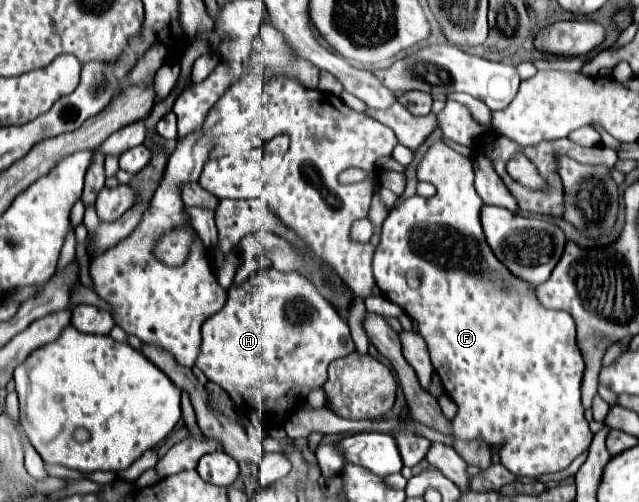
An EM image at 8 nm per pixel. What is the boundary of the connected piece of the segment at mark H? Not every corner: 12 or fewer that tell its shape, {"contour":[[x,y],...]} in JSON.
{"contour":[[260,270],[202,324],[196,366],[282,424],[354,352],[298,272]]}

